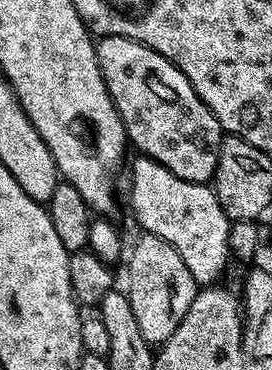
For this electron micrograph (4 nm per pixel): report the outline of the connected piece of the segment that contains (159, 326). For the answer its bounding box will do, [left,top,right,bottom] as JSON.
[126,233,198,345]

